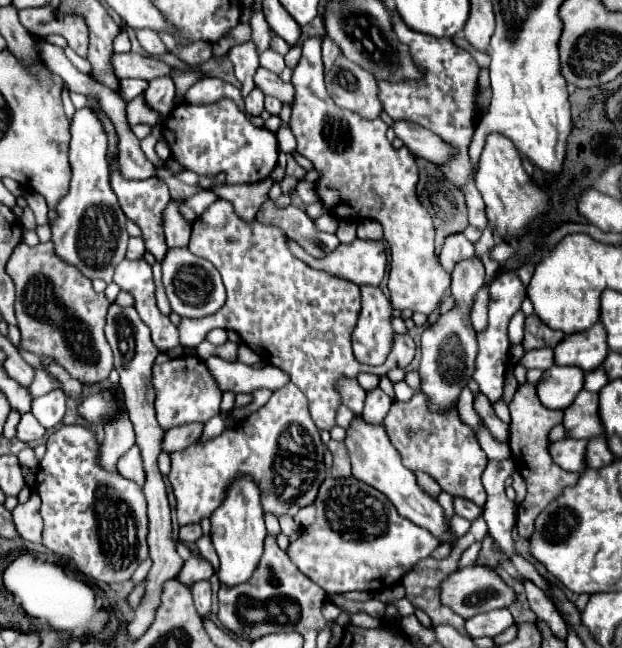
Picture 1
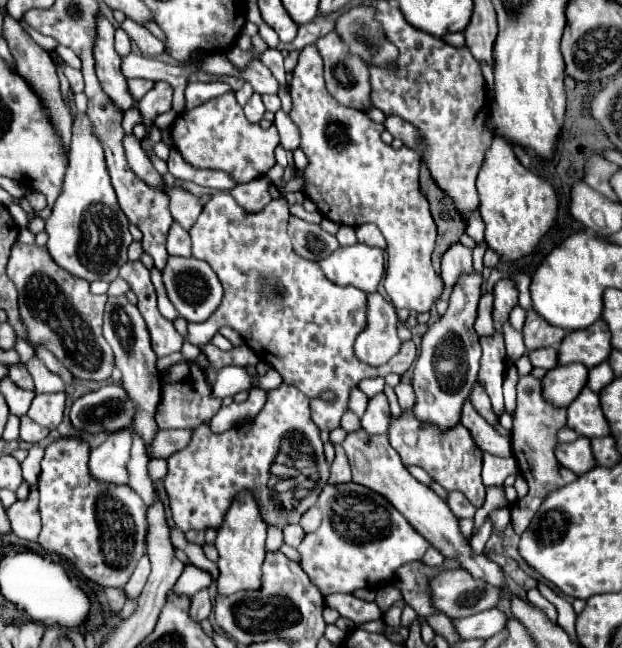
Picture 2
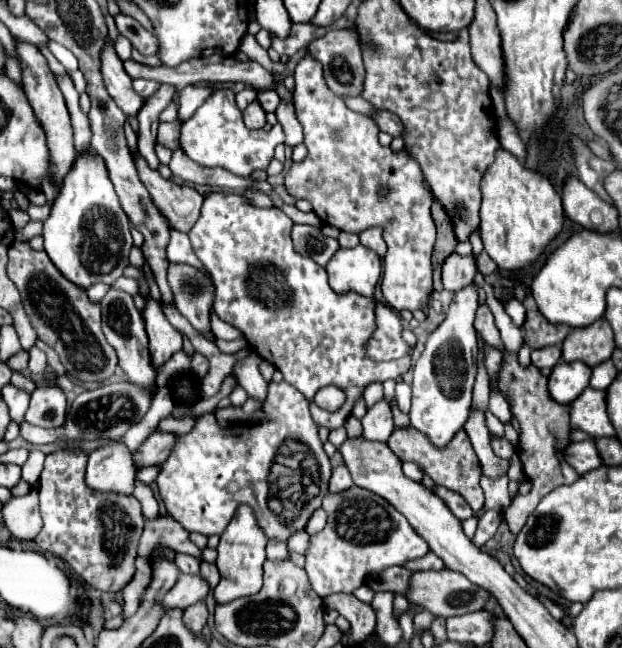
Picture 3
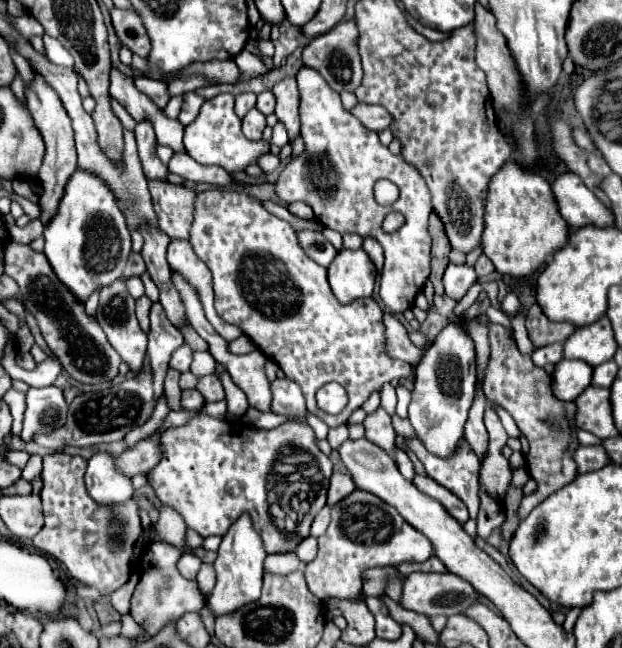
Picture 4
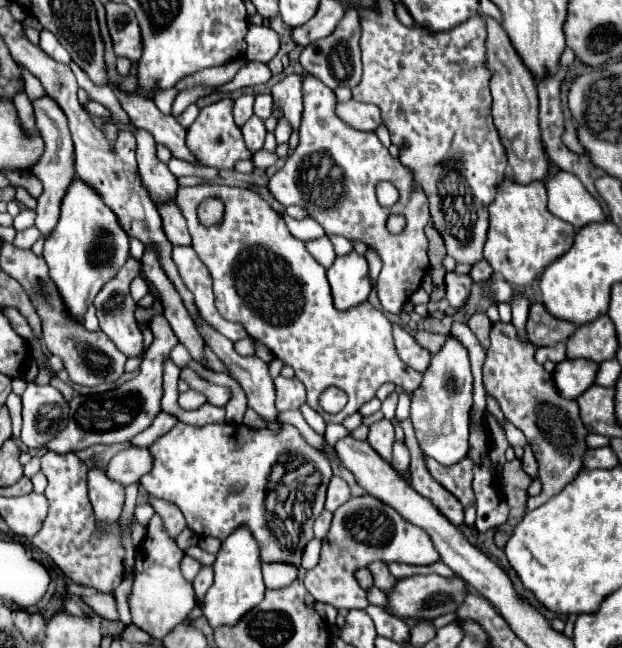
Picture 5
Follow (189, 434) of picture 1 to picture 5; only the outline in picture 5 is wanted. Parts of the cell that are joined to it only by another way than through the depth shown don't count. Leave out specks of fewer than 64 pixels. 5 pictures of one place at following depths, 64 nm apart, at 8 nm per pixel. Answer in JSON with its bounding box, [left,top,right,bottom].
[106,448,150,486]

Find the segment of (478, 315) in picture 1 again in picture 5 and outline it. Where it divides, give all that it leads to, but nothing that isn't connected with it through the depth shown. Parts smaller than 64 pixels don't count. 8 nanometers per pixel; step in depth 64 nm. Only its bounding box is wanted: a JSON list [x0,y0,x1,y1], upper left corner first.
[484,324,588,512]

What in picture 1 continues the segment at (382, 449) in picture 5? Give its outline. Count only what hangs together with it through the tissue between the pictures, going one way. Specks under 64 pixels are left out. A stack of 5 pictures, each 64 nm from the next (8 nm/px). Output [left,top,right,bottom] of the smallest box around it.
[362,388,392,426]

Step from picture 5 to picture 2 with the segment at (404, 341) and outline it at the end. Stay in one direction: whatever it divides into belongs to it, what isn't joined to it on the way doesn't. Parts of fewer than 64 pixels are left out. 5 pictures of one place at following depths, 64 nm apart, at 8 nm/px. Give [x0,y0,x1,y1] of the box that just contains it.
[356,292,400,366]

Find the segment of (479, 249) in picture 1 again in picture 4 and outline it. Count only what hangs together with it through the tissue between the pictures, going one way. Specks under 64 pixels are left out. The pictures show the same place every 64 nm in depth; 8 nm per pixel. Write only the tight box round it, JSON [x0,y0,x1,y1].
[486,306,510,328]

